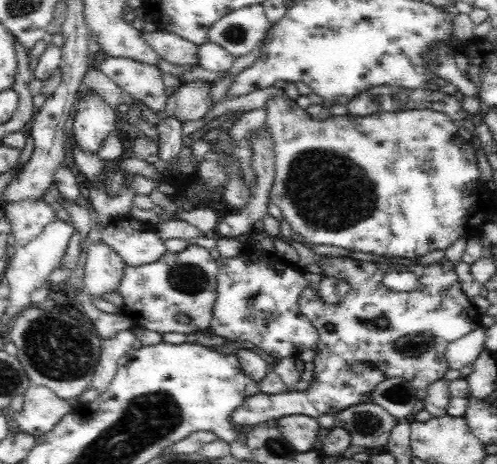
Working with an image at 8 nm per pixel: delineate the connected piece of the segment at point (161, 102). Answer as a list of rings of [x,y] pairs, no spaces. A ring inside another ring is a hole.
[[[107,56],[99,70],[117,84],[128,96],[141,102],[156,115],[162,115],[167,105],[164,72],[158,65],[140,62],[130,57]]]

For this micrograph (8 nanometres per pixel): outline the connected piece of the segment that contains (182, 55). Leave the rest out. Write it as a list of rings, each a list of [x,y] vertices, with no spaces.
[[[161,28],[155,31],[141,30],[144,42],[172,64],[197,64],[198,45],[192,44]]]

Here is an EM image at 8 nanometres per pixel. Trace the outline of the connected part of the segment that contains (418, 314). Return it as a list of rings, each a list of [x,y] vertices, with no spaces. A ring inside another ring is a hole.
[[[315,255],[313,262],[322,269],[322,277],[336,279],[348,285],[348,292],[342,302],[328,305],[316,298],[316,291],[311,286],[300,296],[299,306],[314,329],[318,332],[313,360],[309,365],[311,380],[304,390],[292,389],[280,394],[266,394],[258,392],[249,396],[240,404],[230,416],[230,425],[247,426],[276,421],[284,416],[303,415],[312,419],[327,414],[336,415],[349,407],[369,403],[370,394],[374,387],[388,378],[401,378],[411,384],[415,397],[420,404],[427,395],[428,385],[434,381],[444,379],[450,365],[446,361],[448,344],[466,336],[468,332],[479,328],[481,313],[472,305],[462,290],[456,266],[447,257],[428,264],[427,266],[404,266],[408,272],[418,277],[418,286],[412,292],[393,292],[384,287],[382,280],[390,270],[388,263],[363,262],[345,256]],[[332,323],[336,330],[328,332],[324,324]]]

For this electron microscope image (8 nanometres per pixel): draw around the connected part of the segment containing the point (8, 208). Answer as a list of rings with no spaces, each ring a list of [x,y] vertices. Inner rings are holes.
[[[22,199],[1,205],[5,217],[12,223],[12,234],[16,246],[32,242],[48,224],[56,222],[56,211],[44,199]]]

